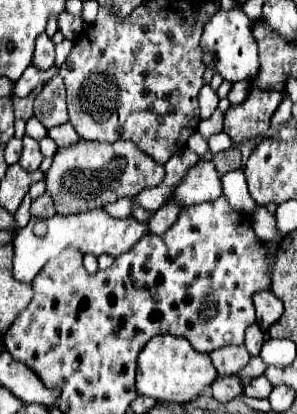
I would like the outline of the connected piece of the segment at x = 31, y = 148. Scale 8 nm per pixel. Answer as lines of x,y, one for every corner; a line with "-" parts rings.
29,134
23,136
23,154
21,154
21,160
19,164
27,170
27,172
35,172
41,164
43,156
41,156
41,150
39,150
39,142
33,140

